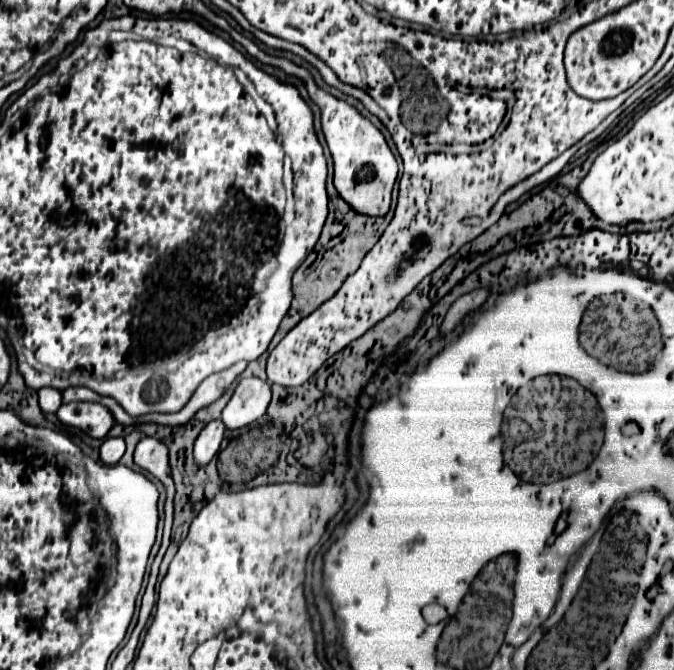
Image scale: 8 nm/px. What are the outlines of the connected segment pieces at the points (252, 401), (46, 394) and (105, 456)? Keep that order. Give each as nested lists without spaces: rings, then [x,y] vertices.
[[[248,377],[238,383],[232,399],[222,411],[222,421],[228,429],[238,429],[254,423],[266,413],[272,399],[272,385],[258,377]]]
[[[44,387],[38,391],[40,397],[40,407],[44,413],[56,413],[62,405],[62,397],[60,397],[60,389],[52,389],[52,387]]]
[[[114,437],[114,439],[106,439],[100,447],[100,459],[102,463],[106,465],[114,465],[122,459],[126,451],[126,443],[124,443],[124,437]]]

